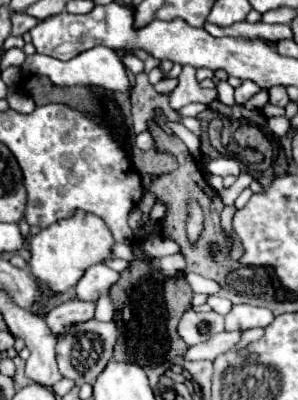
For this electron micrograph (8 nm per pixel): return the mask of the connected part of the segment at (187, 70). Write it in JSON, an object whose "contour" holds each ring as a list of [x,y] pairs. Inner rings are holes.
{"contour":[[[184,65],[182,67],[182,73],[178,77],[178,87],[172,91],[170,95],[170,107],[174,111],[182,109],[184,105],[188,103],[204,103],[204,105],[210,105],[212,101],[218,99],[218,91],[216,87],[212,89],[202,89],[196,81],[196,69],[192,65]]]}

